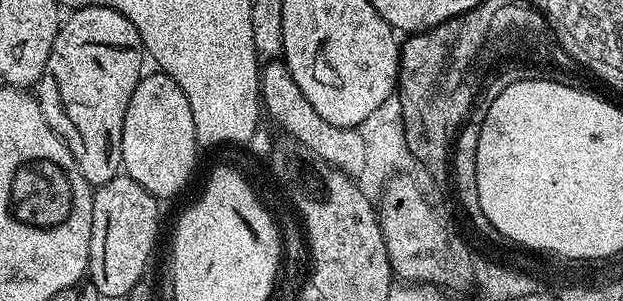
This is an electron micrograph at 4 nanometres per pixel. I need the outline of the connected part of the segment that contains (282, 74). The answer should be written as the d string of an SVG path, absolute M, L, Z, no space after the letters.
M268 61L259 72L261 80L262 105L266 115L274 116L278 126L285 134L302 143L309 151L315 152L325 162L337 167L350 177L358 177L365 166L363 136L358 129L327 123L323 116L315 111L311 102L303 95L295 83L290 70L282 61Z

